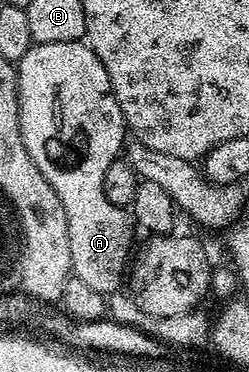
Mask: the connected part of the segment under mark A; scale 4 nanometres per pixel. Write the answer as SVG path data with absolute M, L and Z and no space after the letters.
M85 41L31 45L30 51L16 64L16 69L18 71L18 124L20 136L24 140L24 148L28 148L28 156L32 156L36 168L40 168L40 172L44 172L44 180L48 180L48 184L52 184L52 188L56 188L56 196L60 196L60 204L64 204L64 216L68 220L68 244L72 252L70 269L73 277L84 280L84 283L88 284L89 288L95 289L96 292L105 296L121 291L124 286L124 279L128 274L128 263L132 258L130 245L134 242L136 226L132 221L131 215L123 207L112 204L104 196L104 172L108 172L108 164L119 161L120 155L124 150L124 143L128 138L128 127L125 120L122 119L120 104L112 92L112 84L108 80L108 72L104 68L102 61L95 56L93 50L90 49Z

